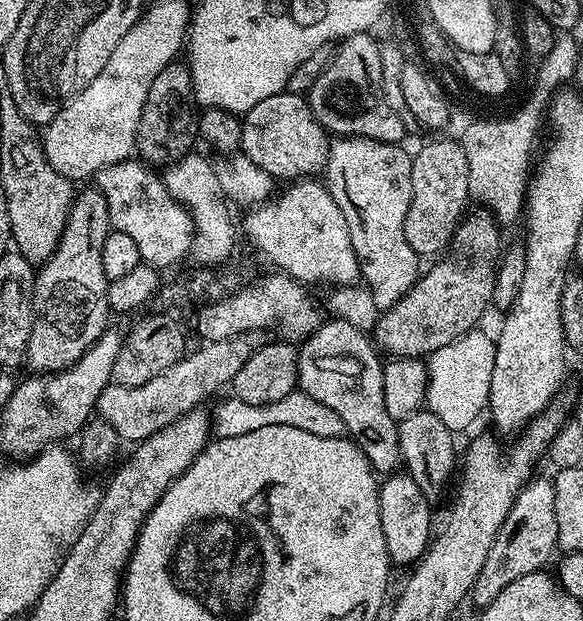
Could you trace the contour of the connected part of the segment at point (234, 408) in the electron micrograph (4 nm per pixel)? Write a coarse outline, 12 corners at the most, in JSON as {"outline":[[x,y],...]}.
{"outline":[[296,390],[264,406],[219,399],[212,432],[237,438],[296,426],[316,438],[346,432],[336,410]]}

